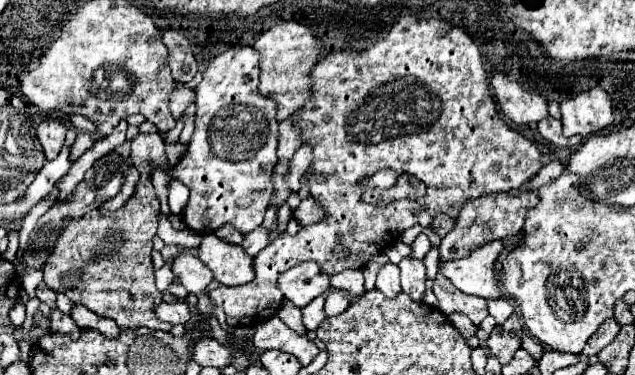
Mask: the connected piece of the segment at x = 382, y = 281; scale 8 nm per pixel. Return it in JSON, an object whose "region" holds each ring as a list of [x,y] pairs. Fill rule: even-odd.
{"region":[[[385,264],[377,272],[377,286],[379,292],[383,292],[387,298],[395,298],[401,292],[399,284],[399,266],[395,264]]]}

